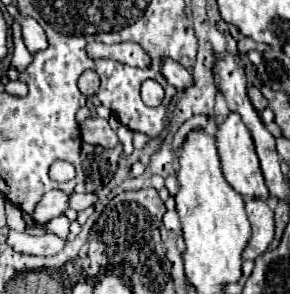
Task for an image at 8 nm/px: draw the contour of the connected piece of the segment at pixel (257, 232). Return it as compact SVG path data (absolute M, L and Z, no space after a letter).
M248 199L246 201L246 215L252 225L252 239L248 241L248 247L242 253L242 257L256 259L258 255L268 251L268 247L274 239L274 213L266 201Z

